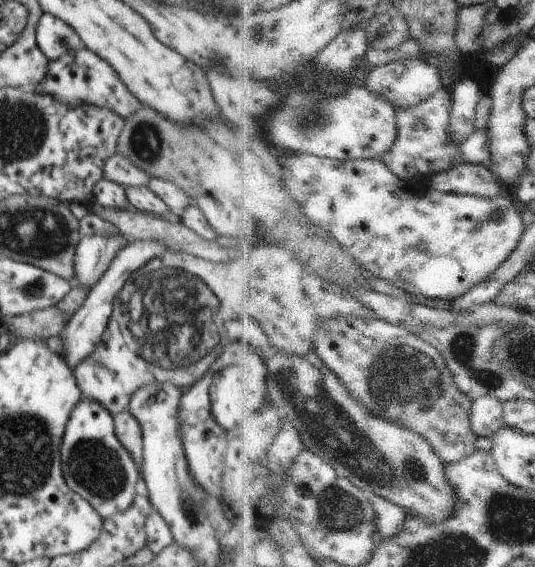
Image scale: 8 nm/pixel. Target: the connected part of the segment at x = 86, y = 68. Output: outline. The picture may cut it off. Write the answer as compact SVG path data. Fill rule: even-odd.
M87 46L70 51L56 60L48 60L48 72L35 87L35 93L51 96L66 106L94 105L109 108L124 121L129 119L140 107L140 101L125 87L119 74L108 61L99 57Z

